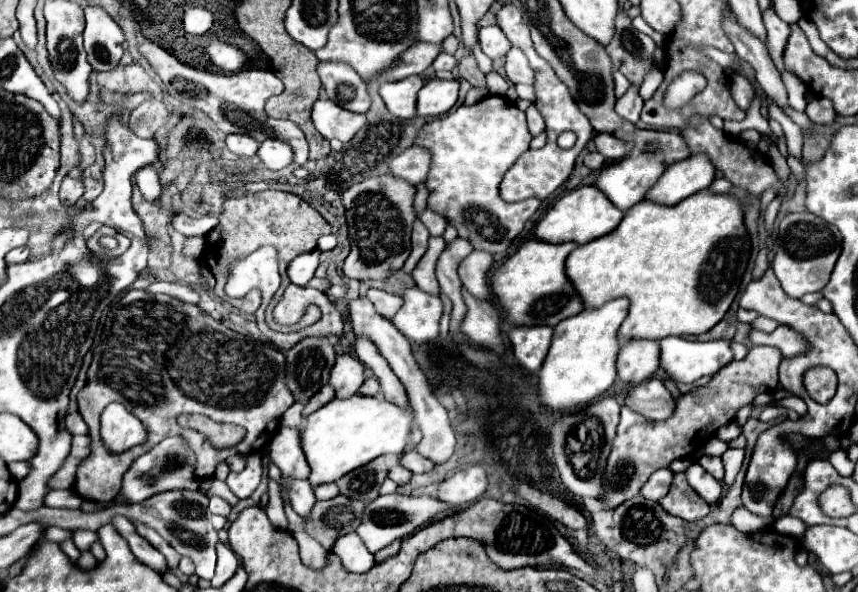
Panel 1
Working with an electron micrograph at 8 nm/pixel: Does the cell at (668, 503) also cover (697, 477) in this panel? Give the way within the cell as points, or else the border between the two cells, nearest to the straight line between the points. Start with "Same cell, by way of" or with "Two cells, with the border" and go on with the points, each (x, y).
Two cells, with the border (685, 472), (690, 487), (711, 506)

